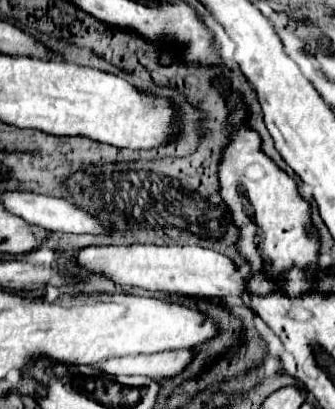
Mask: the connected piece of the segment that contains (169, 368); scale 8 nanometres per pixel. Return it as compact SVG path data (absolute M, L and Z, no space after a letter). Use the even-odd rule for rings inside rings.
M189 349L151 353L151 355L131 355L109 359L107 363L97 365L101 371L111 375L147 375L147 377L171 377L185 369L191 361Z

